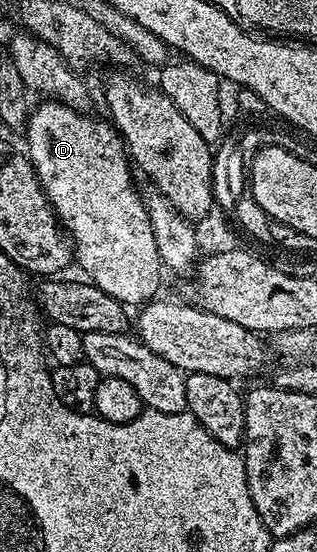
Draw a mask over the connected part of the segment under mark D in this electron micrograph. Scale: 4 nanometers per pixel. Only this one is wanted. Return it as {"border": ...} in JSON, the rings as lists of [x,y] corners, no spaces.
{"border":[[[49,99],[43,100],[42,105],[33,106],[32,112],[29,114],[24,130],[26,136],[25,152],[30,158],[30,162],[34,165],[36,175],[40,179],[42,189],[46,193],[46,200],[50,206],[54,208],[54,214],[62,222],[63,230],[72,238],[72,253],[76,258],[76,265],[83,269],[85,276],[91,285],[100,287],[100,291],[104,291],[108,295],[112,295],[112,299],[121,301],[127,307],[141,307],[159,296],[158,288],[162,285],[162,273],[164,274],[164,266],[160,259],[160,251],[156,247],[156,235],[152,235],[152,223],[148,219],[148,211],[146,210],[146,202],[143,194],[138,194],[138,189],[134,186],[134,177],[130,174],[132,170],[132,162],[126,152],[125,144],[121,137],[118,136],[118,130],[114,128],[109,120],[97,121],[94,117],[89,117],[89,112],[79,111],[68,107],[59,101]]]}

